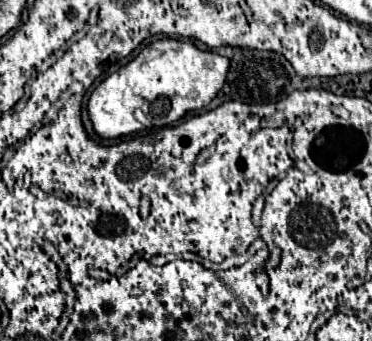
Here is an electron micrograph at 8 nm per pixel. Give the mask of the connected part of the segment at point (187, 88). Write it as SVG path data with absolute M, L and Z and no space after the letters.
M161 38L147 44L137 58L107 76L89 98L89 118L101 138L119 138L133 132L173 126L185 112L207 106L223 88L229 58L197 48L191 40Z

